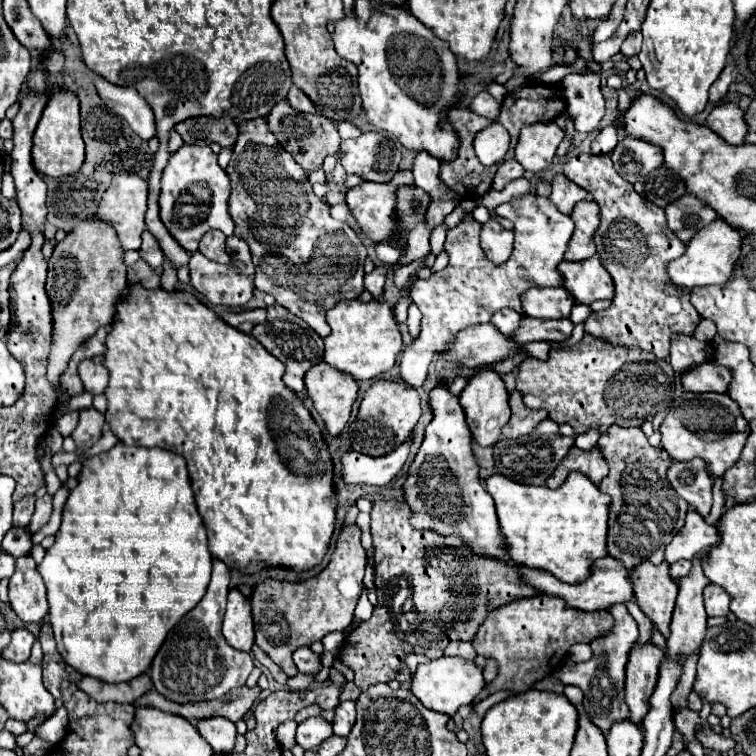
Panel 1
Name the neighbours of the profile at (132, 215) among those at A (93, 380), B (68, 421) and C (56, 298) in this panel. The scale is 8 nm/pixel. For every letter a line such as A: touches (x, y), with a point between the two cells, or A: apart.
A: apart
B: apart
C: touches (114, 228)

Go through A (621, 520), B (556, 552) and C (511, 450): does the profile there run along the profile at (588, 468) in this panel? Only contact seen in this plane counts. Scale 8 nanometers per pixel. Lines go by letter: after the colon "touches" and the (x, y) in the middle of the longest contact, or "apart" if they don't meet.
A: touches (604, 460)
B: touches (567, 476)
C: touches (561, 460)

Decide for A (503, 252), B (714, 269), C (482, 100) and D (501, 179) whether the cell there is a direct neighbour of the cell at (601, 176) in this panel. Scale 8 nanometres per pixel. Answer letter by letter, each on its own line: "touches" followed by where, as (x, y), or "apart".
A: apart
B: touches (667, 274)
C: apart
D: apart

